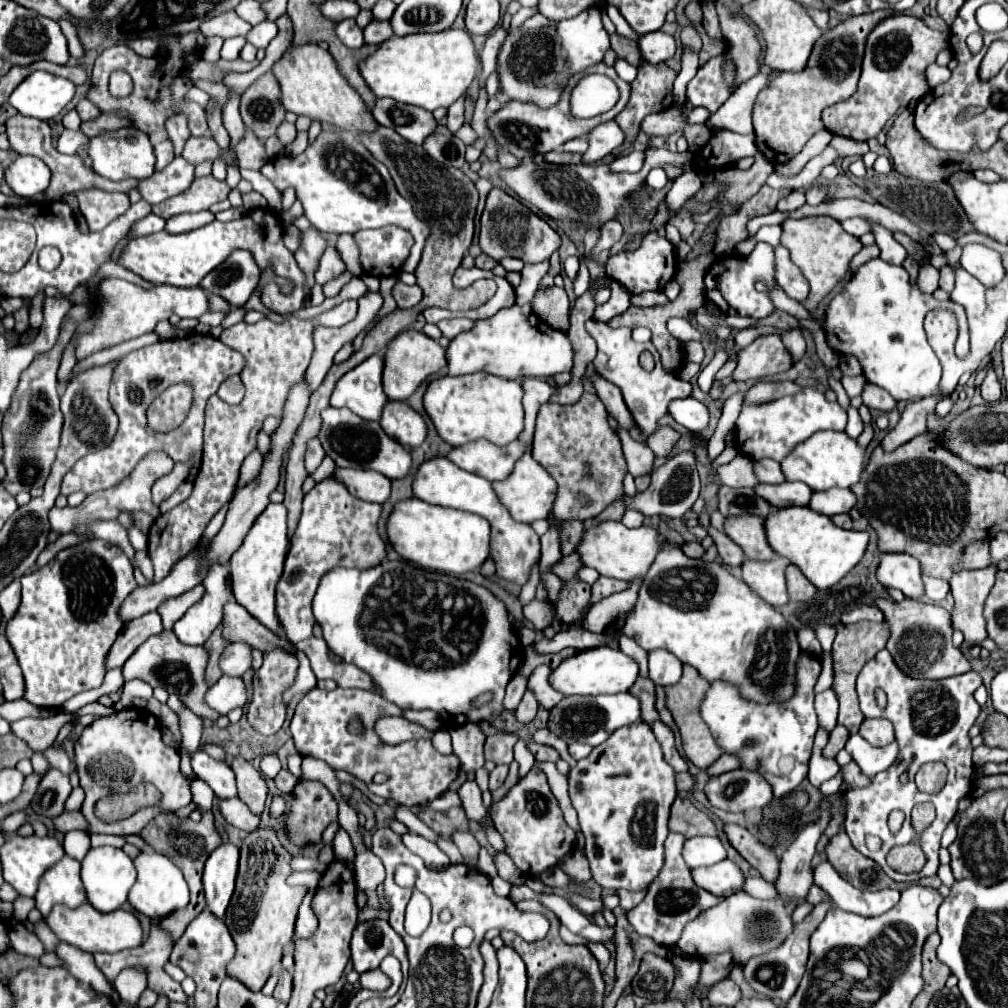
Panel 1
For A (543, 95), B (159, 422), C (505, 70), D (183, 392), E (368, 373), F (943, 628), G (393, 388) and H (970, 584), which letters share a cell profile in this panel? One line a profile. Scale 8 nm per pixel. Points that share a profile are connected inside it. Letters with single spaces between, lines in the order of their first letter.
A C
B D
E
F
G
H

